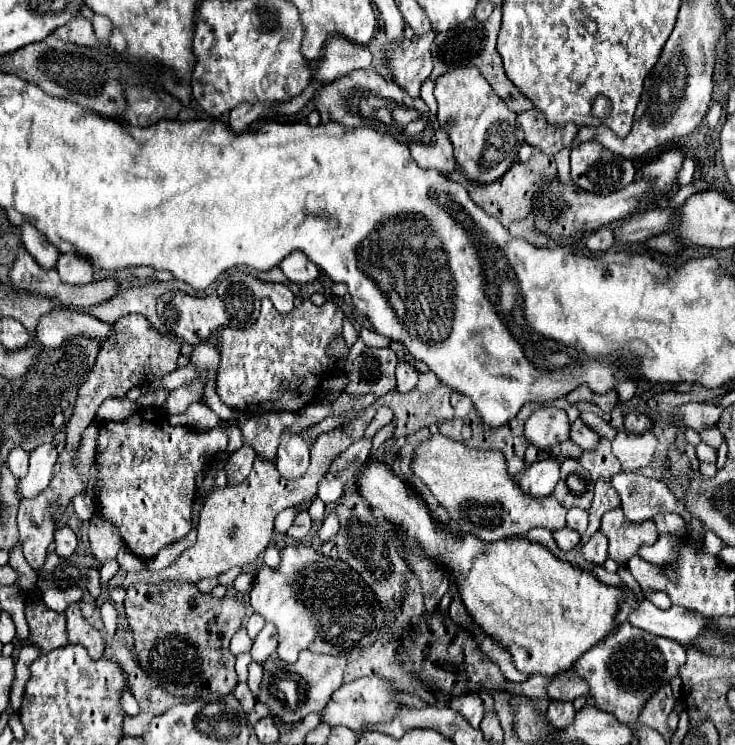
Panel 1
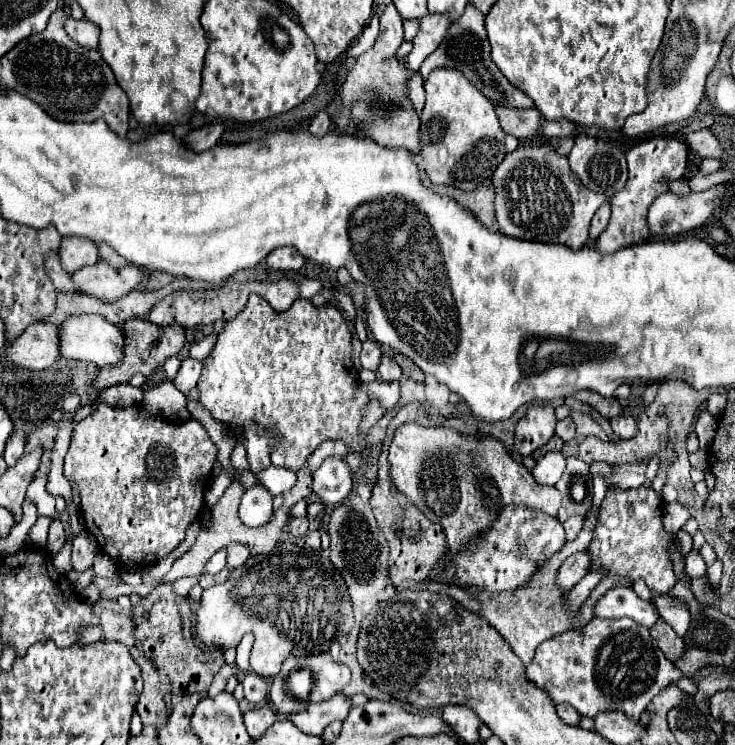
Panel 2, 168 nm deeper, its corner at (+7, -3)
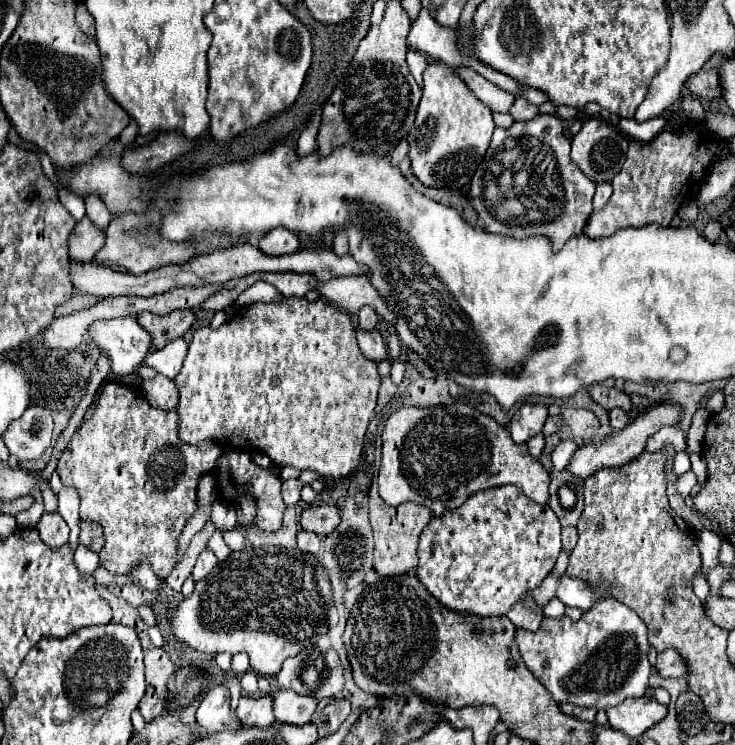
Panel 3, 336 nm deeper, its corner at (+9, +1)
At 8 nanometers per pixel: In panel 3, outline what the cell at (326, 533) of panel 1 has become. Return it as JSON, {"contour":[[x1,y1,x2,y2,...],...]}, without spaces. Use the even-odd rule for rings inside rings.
{"contour":[[300,531,298,533,298,547,310,555,316,555,320,551,320,537,310,531]]}

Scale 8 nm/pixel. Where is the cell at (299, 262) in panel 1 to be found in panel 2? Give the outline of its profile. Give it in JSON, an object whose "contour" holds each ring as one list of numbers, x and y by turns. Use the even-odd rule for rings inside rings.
{"contour":[[280,247,266,257,266,265,272,271,282,271,282,273,300,271,304,267,304,257,300,257,300,253,296,253,296,249,292,247]]}

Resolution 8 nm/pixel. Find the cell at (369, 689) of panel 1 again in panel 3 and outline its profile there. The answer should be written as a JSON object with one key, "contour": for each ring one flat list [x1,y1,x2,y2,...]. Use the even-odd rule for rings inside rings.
{"contour":[[292,689,274,691,274,717,288,725,306,725,316,713,318,701,314,697,302,697]]}

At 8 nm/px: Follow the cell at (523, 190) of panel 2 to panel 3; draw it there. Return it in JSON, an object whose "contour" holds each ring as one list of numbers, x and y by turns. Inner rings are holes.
{"contour":[[536,115,530,121,514,121,506,129,494,129,490,147,472,177,468,201,484,221,486,233,498,233,514,239,544,235,552,241,552,249,558,251,572,235,580,235,584,231,584,223,592,213,594,187,596,183,570,159,570,141,564,137,562,121,556,115]]}

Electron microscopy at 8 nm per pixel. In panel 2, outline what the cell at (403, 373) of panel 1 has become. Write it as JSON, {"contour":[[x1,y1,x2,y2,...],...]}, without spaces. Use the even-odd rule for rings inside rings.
{"contour":[[386,353,382,355,382,363,380,363,380,369,378,369,378,377,386,383,392,383,392,381,400,381,402,379,402,371,400,367,394,363,394,359]]}

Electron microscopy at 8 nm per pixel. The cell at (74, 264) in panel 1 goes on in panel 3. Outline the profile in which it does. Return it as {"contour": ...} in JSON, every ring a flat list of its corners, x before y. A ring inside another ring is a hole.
{"contour":[[88,217,76,223,68,247,70,247,70,259,82,261,82,263,92,263,94,255,102,249,104,245,104,231,98,229]]}

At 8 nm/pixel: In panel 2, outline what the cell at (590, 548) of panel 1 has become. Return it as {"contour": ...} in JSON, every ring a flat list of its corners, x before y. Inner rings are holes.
{"contour":[[584,551,584,553,576,553,576,557,568,557,560,571,558,571,558,581,560,581,560,587,562,589,572,589,590,569,592,561,590,561,590,553]]}

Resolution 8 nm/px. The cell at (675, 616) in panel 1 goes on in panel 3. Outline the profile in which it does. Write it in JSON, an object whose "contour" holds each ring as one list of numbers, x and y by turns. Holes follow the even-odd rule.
{"contour":[[562,575,558,589,556,589,556,597,568,607,580,607,588,611,594,603,598,603,600,599,606,599,608,595,600,597,596,589,590,589,590,585,586,585,586,581]]}

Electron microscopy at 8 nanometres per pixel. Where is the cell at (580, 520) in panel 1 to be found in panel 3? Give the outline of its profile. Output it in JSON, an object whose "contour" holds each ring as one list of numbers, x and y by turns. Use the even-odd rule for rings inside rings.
{"contour":[[564,527,562,529,562,551,572,551,576,543,578,543,576,527]]}

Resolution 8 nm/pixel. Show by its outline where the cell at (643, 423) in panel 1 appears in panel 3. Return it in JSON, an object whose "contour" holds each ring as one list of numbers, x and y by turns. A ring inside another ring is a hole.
{"contour":[[612,409,610,411,610,425,612,425,612,429,616,429,616,431,620,431,620,429,624,429,626,425,628,425,628,415,626,415,626,411,622,411,622,409]]}

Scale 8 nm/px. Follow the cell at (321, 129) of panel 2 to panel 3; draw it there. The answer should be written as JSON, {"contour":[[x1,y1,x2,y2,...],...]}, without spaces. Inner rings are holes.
{"contour":[[318,121,310,123,302,131,302,135,298,139,298,145,296,145,296,155,298,157,306,157,306,155,310,155,310,153,316,151,316,133,318,133]]}

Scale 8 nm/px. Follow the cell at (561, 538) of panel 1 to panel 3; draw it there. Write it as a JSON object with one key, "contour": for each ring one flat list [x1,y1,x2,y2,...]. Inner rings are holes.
{"contour":[[514,485,490,487,474,493,458,509,432,517,420,533,416,577,448,609,478,617,502,617,512,605,522,601,526,591,538,587,556,565,560,555,560,521,548,505,530,501]]}

